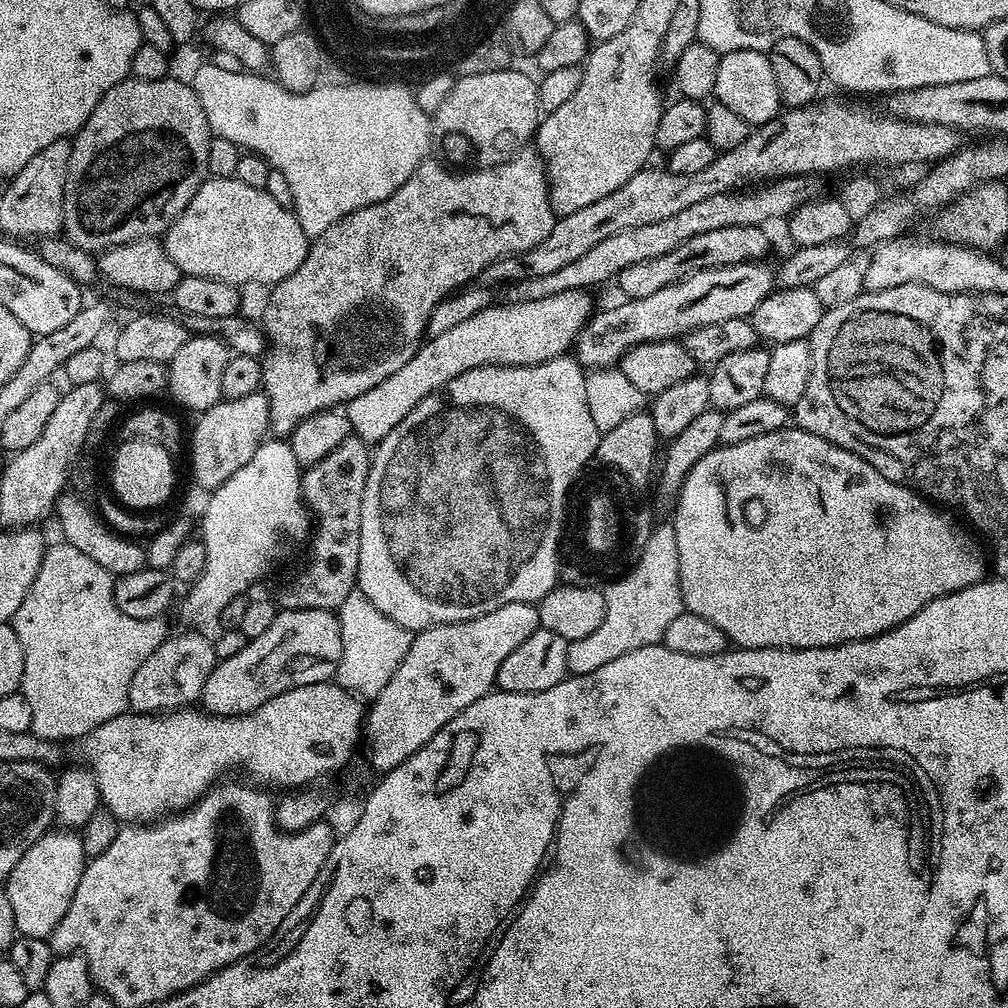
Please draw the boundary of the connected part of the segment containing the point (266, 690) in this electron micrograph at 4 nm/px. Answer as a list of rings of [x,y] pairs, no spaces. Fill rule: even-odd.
[[[289,608],[277,611],[274,622],[258,638],[249,640],[234,658],[219,661],[206,678],[199,703],[213,716],[241,716],[258,710],[270,698],[298,686],[331,681],[342,658],[339,619],[329,610]]]

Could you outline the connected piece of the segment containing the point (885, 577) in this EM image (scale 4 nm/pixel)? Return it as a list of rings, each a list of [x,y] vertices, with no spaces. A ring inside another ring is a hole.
[[[789,426],[782,430],[774,430],[774,434],[761,434],[758,438],[746,438],[742,442],[720,444],[710,449],[704,457],[698,459],[693,469],[686,474],[685,484],[681,488],[681,494],[677,499],[674,511],[676,537],[678,538],[680,593],[684,599],[685,609],[698,614],[698,618],[706,618],[706,622],[714,622],[714,626],[718,626],[718,630],[722,630],[736,648],[829,648],[830,646],[838,646],[839,644],[849,644],[855,640],[874,638],[878,634],[888,632],[891,628],[896,628],[902,622],[914,618],[914,614],[918,614],[918,610],[922,610],[922,606],[934,602],[934,598],[945,596],[946,594],[954,594],[958,590],[966,590],[966,586],[974,586],[985,579],[984,564],[986,568],[986,556],[980,553],[980,548],[976,545],[977,537],[963,523],[960,523],[961,525],[955,524],[947,515],[951,516],[947,511],[937,507],[935,503],[929,502],[920,493],[912,491],[911,488],[903,488],[900,484],[890,482],[890,478],[886,478],[877,468],[870,466],[870,462],[863,460],[857,452],[842,450],[842,446],[834,446],[834,442],[830,442],[826,438],[818,438],[818,434],[810,434],[799,426]]]

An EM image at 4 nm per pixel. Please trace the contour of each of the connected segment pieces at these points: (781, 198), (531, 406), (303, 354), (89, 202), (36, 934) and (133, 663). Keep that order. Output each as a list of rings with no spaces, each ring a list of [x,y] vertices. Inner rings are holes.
[[[815,175],[785,176],[777,179],[769,188],[760,188],[757,192],[752,190],[714,194],[714,198],[706,198],[696,205],[681,210],[671,218],[662,218],[662,222],[649,222],[647,226],[638,226],[634,230],[622,230],[619,234],[610,234],[598,246],[586,250],[575,260],[554,270],[554,274],[542,274],[525,280],[514,280],[507,285],[507,303],[538,302],[538,298],[550,298],[550,294],[562,294],[566,290],[596,290],[599,284],[608,279],[619,277],[626,266],[634,266],[634,262],[647,262],[650,258],[658,258],[661,254],[670,254],[674,246],[682,246],[686,238],[695,238],[698,234],[707,234],[710,230],[718,230],[725,226],[754,226],[767,225],[771,216],[787,218],[791,216],[798,206],[817,199],[821,195],[820,184]],[[741,195],[741,196],[740,196]]]
[[[572,354],[556,356],[553,360],[548,360],[544,364],[487,364],[486,366],[478,366],[474,370],[466,370],[462,374],[458,374],[458,378],[454,378],[437,392],[432,392],[426,398],[422,398],[422,402],[418,402],[418,406],[414,406],[414,410],[410,410],[410,414],[406,414],[406,418],[402,418],[402,422],[398,422],[398,426],[394,426],[394,430],[390,430],[390,434],[386,434],[386,438],[378,441],[370,456],[366,490],[362,498],[362,526],[360,527],[360,553],[358,554],[356,583],[360,593],[375,608],[382,610],[382,614],[386,614],[386,618],[398,622],[398,626],[409,630],[433,628],[439,624],[461,624],[463,620],[478,618],[482,614],[490,614],[494,610],[498,610],[498,606],[506,606],[506,602],[518,602],[519,600],[527,604],[538,602],[550,589],[557,587],[558,560],[553,558],[552,552],[555,549],[561,549],[562,544],[556,535],[559,534],[564,520],[566,521],[566,511],[560,505],[560,495],[566,492],[568,481],[578,479],[582,473],[580,471],[587,466],[588,459],[591,461],[595,457],[596,447],[602,435],[594,426],[594,418],[590,418],[590,410],[586,407],[585,375],[585,369],[581,368],[580,364],[576,361],[575,355]]]
[[[521,151],[512,159],[493,168],[456,171],[449,170],[443,163],[440,164],[425,162],[418,165],[414,174],[410,174],[410,178],[406,178],[406,182],[402,182],[402,186],[398,190],[394,190],[394,194],[390,194],[390,198],[386,198],[382,202],[374,202],[370,206],[362,206],[358,210],[346,214],[326,230],[322,230],[322,234],[309,243],[308,253],[302,266],[298,266],[298,270],[294,270],[294,274],[282,278],[282,282],[271,285],[269,292],[272,293],[269,294],[268,301],[264,304],[264,320],[262,319],[266,351],[262,357],[264,369],[260,382],[270,406],[268,427],[273,433],[276,431],[281,438],[292,433],[294,426],[298,426],[298,422],[302,418],[306,418],[310,414],[339,409],[341,406],[347,405],[349,400],[358,398],[358,394],[366,394],[366,390],[374,390],[374,386],[378,386],[378,382],[382,382],[386,378],[390,378],[390,374],[402,370],[402,366],[406,366],[406,362],[410,362],[410,358],[414,358],[414,354],[425,339],[430,310],[434,310],[434,306],[438,306],[438,302],[448,299],[457,290],[471,285],[479,277],[480,271],[490,262],[503,256],[511,256],[514,252],[525,252],[538,246],[538,242],[542,242],[556,224],[557,217],[548,200],[548,177],[544,171],[544,162],[535,151]]]
[[[129,78],[118,82],[110,90],[106,90],[104,97],[94,106],[94,114],[86,118],[86,122],[76,133],[72,140],[72,153],[70,154],[70,170],[66,178],[66,190],[64,191],[64,227],[63,235],[76,248],[81,248],[84,252],[99,254],[105,252],[108,248],[113,248],[126,242],[134,242],[142,238],[160,238],[168,231],[175,220],[190,206],[190,198],[205,180],[209,179],[208,159],[210,158],[210,142],[213,135],[212,130],[206,122],[206,114],[202,110],[202,102],[198,102],[198,94],[192,89],[191,83],[180,80],[165,78],[163,80],[138,80]]]
[[[49,830],[44,833],[42,838],[38,838],[38,842],[34,842],[34,846],[30,846],[30,850],[26,850],[26,854],[22,854],[18,866],[14,866],[14,870],[10,870],[8,879],[3,881],[2,886],[6,890],[6,898],[10,898],[10,906],[14,909],[16,930],[21,936],[48,940],[58,926],[58,922],[62,922],[62,914],[66,914],[66,910],[70,910],[74,890],[78,890],[78,882],[82,882],[86,857],[79,835],[72,830],[56,831]]]
[[[57,542],[45,551],[42,566],[38,566],[38,574],[26,598],[22,598],[22,606],[18,606],[14,627],[18,642],[22,642],[24,659],[20,691],[26,702],[30,702],[30,710],[34,710],[31,733],[39,740],[76,742],[102,726],[102,722],[110,722],[110,718],[129,711],[130,678],[134,678],[134,670],[138,670],[170,635],[164,616],[139,620],[122,614],[114,602],[115,585],[114,577],[102,570],[98,562],[86,558],[82,550]]]

